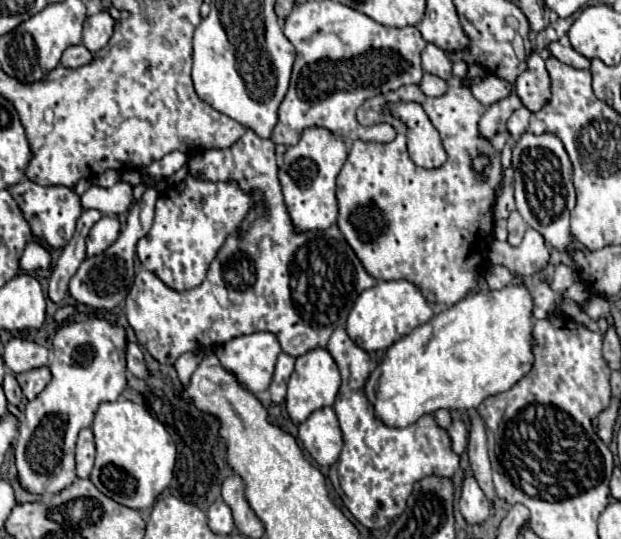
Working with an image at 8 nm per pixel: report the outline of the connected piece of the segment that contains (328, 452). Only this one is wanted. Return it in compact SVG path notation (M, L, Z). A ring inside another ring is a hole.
M322 407L310 413L310 417L298 425L298 437L312 459L324 467L336 463L344 447L342 431L332 407Z

